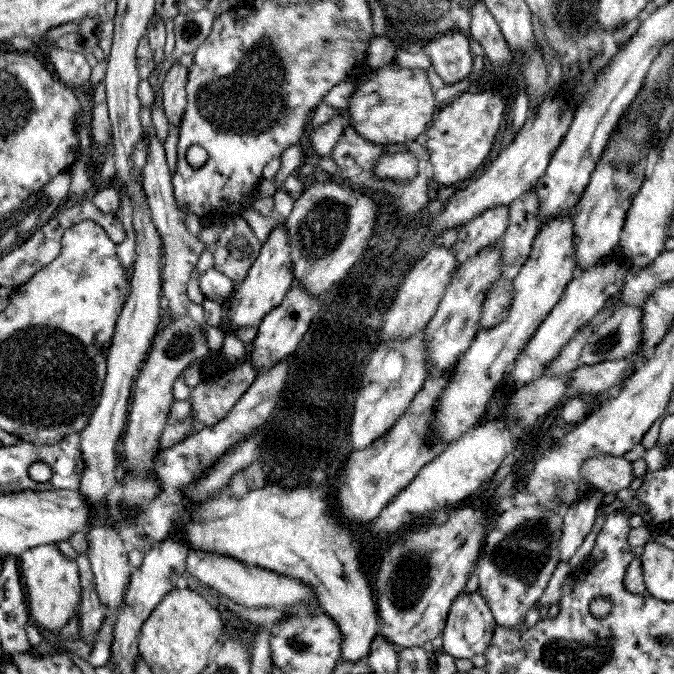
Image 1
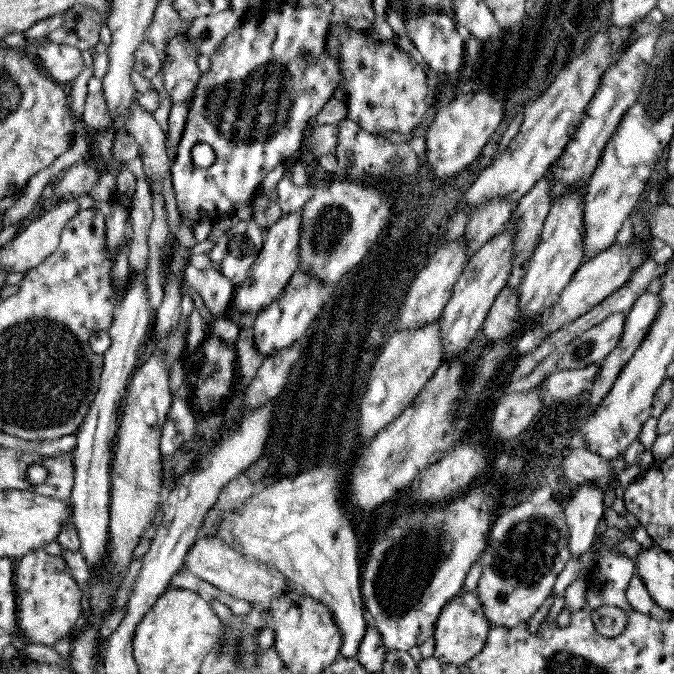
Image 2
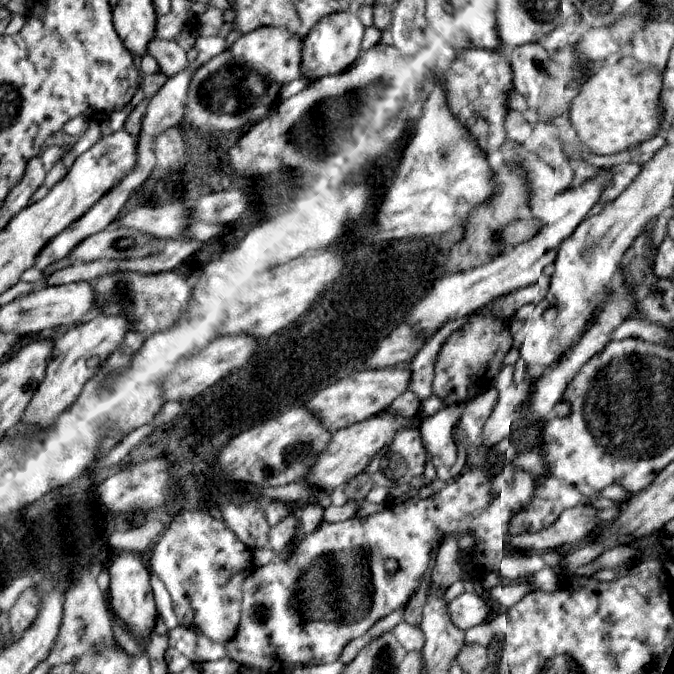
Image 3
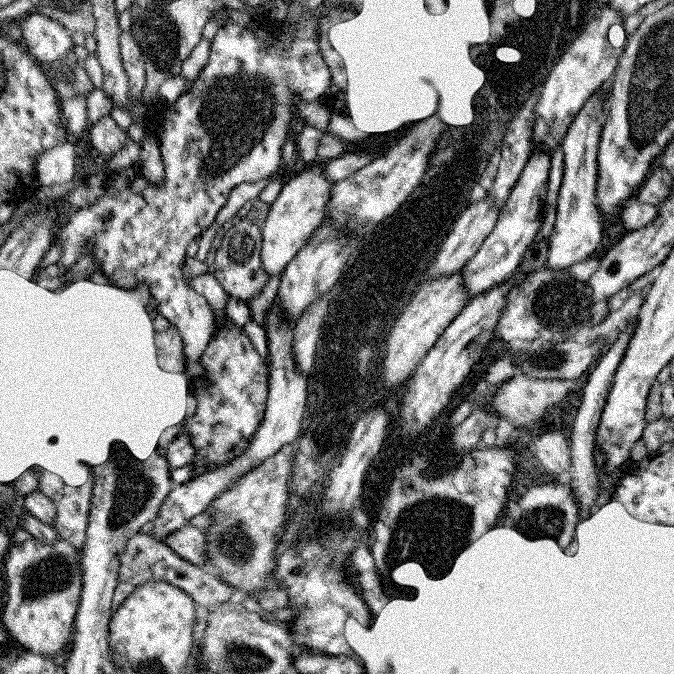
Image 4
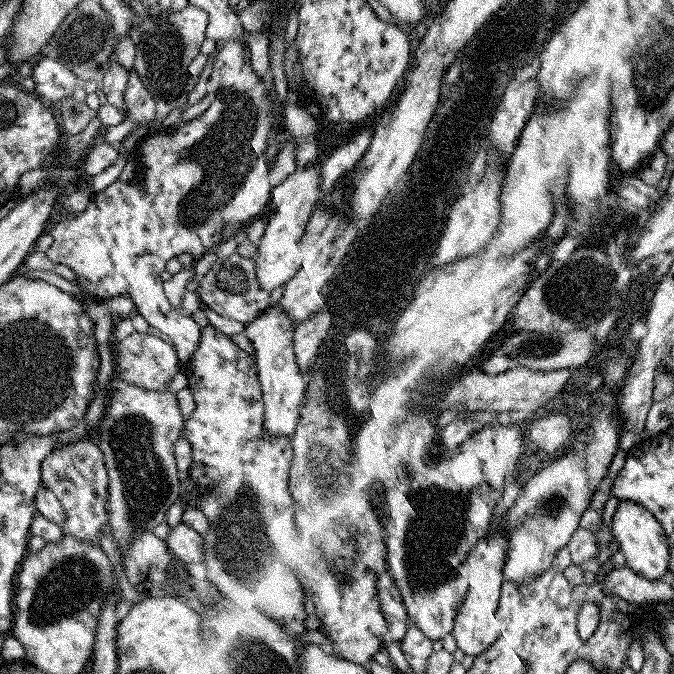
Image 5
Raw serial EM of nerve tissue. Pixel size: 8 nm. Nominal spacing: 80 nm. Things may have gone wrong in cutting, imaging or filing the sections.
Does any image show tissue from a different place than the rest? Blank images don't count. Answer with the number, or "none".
none

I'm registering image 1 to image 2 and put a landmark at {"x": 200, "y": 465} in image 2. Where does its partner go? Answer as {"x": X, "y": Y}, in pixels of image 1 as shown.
{"x": 207, "y": 463}

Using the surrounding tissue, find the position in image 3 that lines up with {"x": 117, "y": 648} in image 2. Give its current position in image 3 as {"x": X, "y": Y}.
{"x": 668, "y": 122}

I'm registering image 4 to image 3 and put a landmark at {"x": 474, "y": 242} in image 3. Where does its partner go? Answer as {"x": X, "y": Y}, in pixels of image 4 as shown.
{"x": 268, "y": 488}

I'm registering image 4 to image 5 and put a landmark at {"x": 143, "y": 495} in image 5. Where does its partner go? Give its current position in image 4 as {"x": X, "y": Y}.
{"x": 131, "y": 491}

